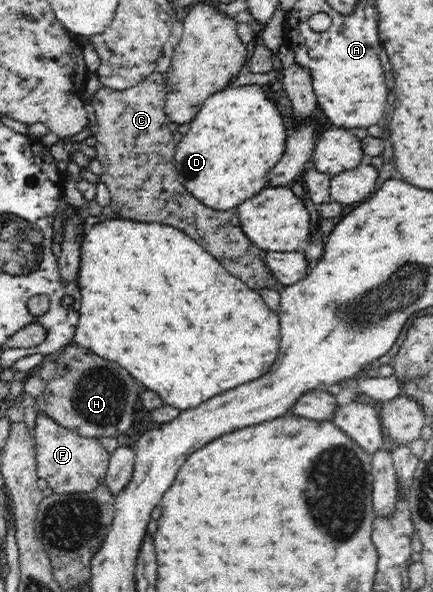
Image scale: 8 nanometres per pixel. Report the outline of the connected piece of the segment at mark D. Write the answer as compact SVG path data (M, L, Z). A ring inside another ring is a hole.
M259 85L228 87L207 98L174 154L177 178L185 189L213 209L232 209L270 187L268 174L281 160L288 124Z

